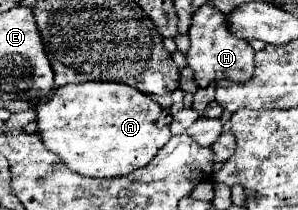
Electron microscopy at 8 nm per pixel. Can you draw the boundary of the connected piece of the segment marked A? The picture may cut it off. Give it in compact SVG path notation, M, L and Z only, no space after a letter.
M87 81L77 85L67 85L55 89L53 97L37 107L37 131L49 151L55 151L67 167L79 175L87 177L123 177L135 169L145 167L153 155L171 139L169 127L157 127L157 117L161 107L149 99L149 95L123 85L109 81Z

